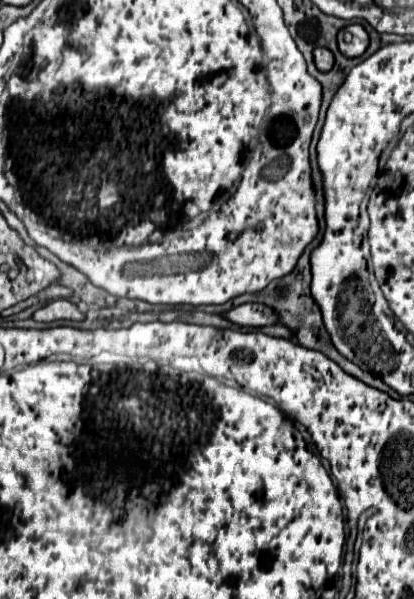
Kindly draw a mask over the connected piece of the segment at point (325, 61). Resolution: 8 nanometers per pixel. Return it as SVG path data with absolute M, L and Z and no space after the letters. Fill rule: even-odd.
M317 48L317 52L313 52L313 54L315 54L315 64L321 72L329 72L333 68L335 58L329 48Z

